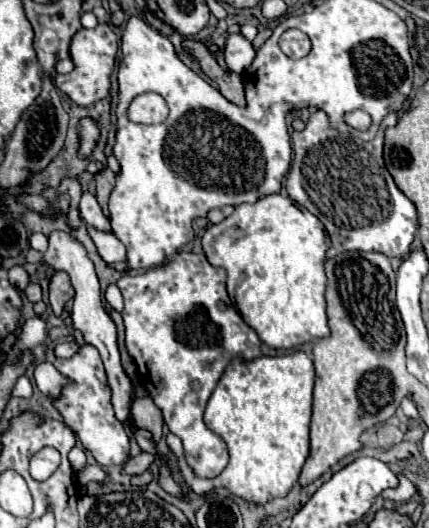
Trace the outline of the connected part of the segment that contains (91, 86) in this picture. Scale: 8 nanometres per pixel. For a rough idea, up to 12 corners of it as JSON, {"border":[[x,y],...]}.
{"border":[[109,24],[71,40],[75,70],[55,86],[75,104],[109,96],[117,36]]}

